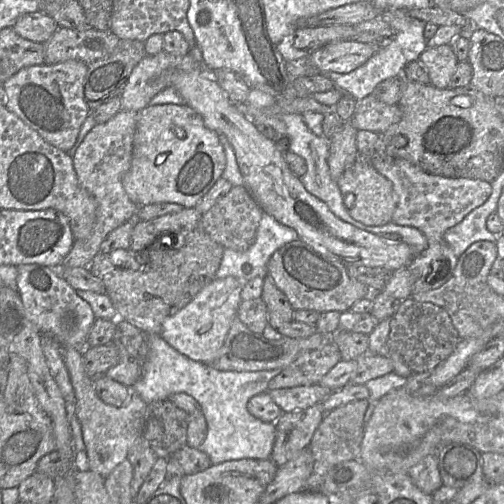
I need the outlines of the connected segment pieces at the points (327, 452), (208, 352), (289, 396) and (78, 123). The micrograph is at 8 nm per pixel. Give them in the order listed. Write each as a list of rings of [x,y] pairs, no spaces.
[[[368,400],[350,402],[326,413],[316,429],[308,446],[314,460],[313,470],[303,491],[321,492],[327,473],[336,465],[350,460],[358,460],[364,430],[364,418],[369,407]]]
[[[215,277],[186,306],[162,323],[160,336],[191,360],[210,365],[219,355],[241,300],[242,281]]]
[[[314,384],[267,392],[283,413],[290,413],[313,407],[325,400],[334,391],[320,384]]]
[[[78,60],[22,68],[2,84],[6,93],[5,106],[47,143],[69,152],[91,112],[84,98],[87,68],[88,64]]]

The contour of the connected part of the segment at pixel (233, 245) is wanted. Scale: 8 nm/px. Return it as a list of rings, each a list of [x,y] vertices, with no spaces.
[[[244,185],[233,186],[207,212],[202,214],[199,228],[225,249],[246,251],[254,242],[263,210]]]

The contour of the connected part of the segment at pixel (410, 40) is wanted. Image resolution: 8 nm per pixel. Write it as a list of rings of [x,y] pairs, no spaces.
[[[412,19],[410,25],[403,31],[397,33],[394,37],[380,45],[378,51],[362,66],[346,73],[322,72],[313,65],[310,70],[316,71],[316,75],[323,75],[331,79],[335,87],[344,94],[352,96],[356,101],[360,101],[373,93],[378,84],[389,78],[401,76],[405,67],[412,61],[419,61],[420,55],[428,48],[427,40],[424,37],[424,28],[426,22],[418,19]]]

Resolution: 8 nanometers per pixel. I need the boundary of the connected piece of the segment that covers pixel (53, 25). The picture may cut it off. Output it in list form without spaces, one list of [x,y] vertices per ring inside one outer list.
[[[37,11],[19,17],[12,28],[22,38],[44,43],[55,33],[59,26],[51,16]]]

